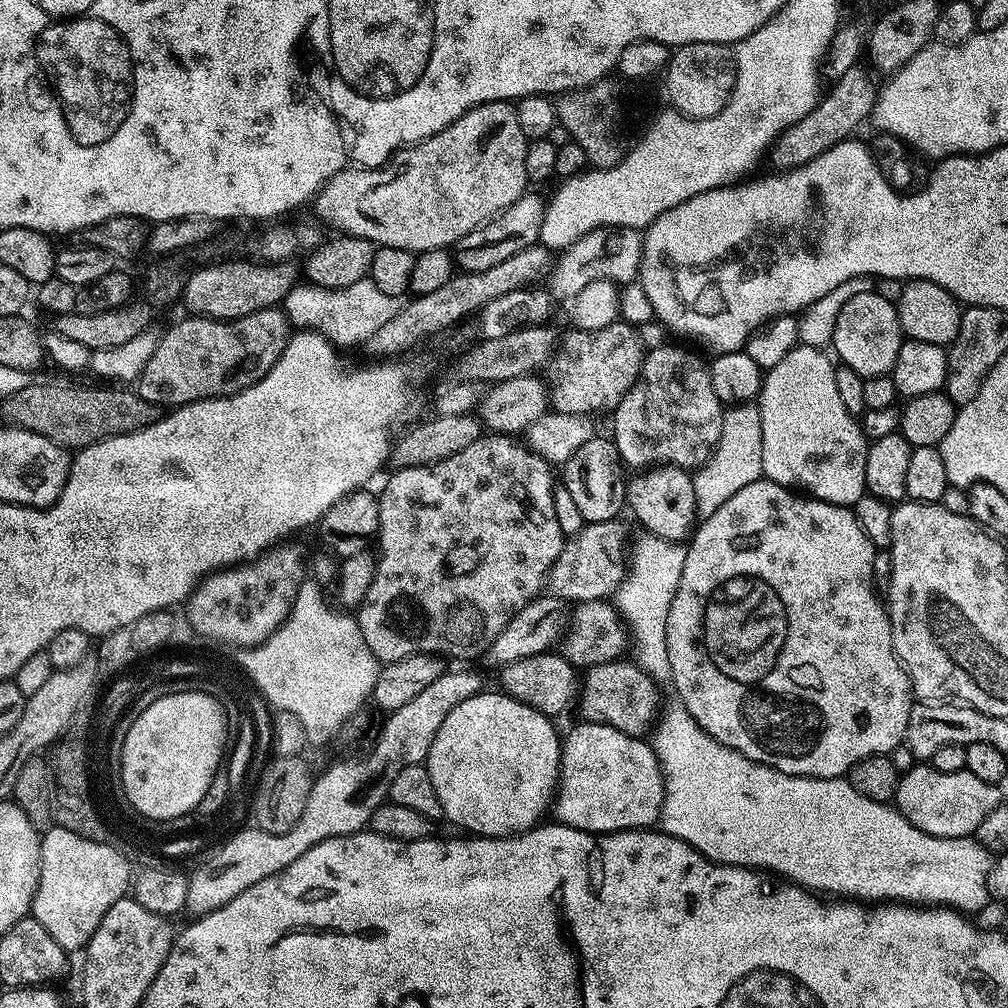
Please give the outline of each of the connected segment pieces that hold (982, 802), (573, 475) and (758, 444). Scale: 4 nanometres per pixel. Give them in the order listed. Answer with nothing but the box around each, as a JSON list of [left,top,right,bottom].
[[894,762,1002,838],[562,434,626,523],[694,402,762,518]]

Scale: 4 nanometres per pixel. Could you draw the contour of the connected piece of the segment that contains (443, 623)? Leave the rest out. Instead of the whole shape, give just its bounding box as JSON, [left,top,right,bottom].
[358,434,566,665]

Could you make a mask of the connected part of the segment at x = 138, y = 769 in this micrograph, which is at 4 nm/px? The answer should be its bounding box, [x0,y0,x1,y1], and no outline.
[121,692,227,819]

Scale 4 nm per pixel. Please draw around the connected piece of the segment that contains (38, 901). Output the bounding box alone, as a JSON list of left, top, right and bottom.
[31,827,129,954]

